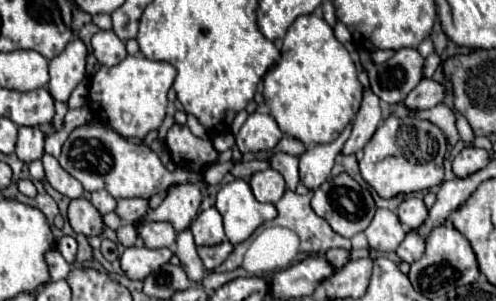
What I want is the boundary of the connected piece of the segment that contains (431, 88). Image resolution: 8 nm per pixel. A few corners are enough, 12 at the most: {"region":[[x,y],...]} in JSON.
{"region":[[423,79],[407,97],[409,111],[443,101],[443,85]]}

